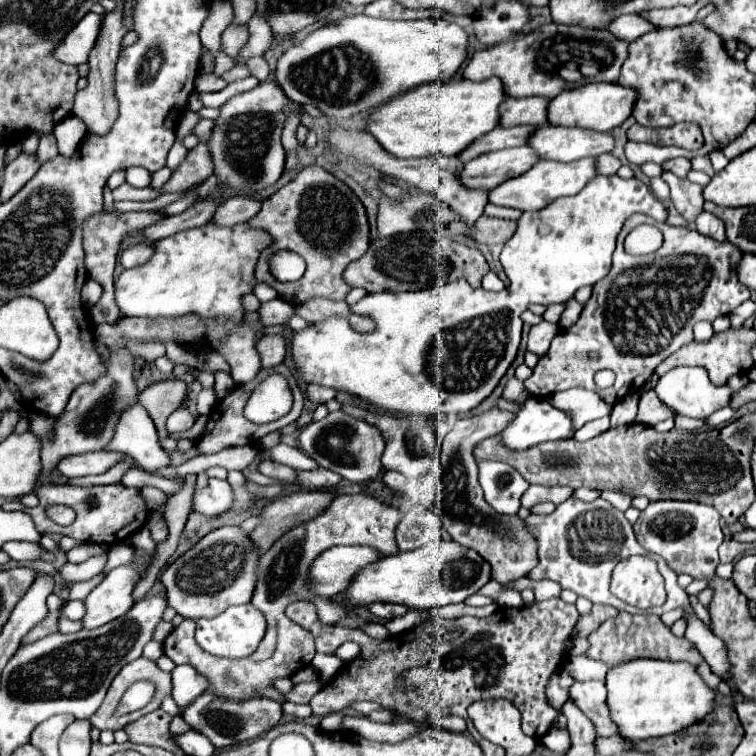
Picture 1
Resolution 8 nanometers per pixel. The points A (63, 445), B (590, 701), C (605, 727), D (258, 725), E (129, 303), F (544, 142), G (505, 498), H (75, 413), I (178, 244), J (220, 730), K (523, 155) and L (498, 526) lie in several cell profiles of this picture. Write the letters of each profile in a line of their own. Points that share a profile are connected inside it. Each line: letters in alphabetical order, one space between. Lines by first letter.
A H
B C
D J
E I
F
G
K
L

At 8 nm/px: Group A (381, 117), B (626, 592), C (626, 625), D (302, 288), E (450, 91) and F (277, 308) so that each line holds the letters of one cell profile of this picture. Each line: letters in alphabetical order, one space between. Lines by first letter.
A E
B
C
D
F

